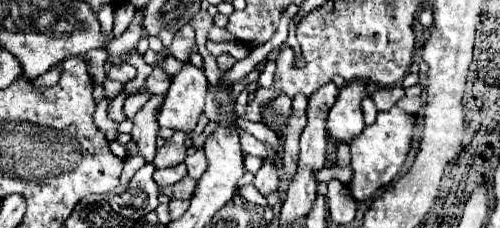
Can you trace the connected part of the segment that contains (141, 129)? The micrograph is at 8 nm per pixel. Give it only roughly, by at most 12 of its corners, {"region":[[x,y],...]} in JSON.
{"region":[[152,95],[132,119],[130,135],[148,163],[156,153],[156,113],[164,95]]}

